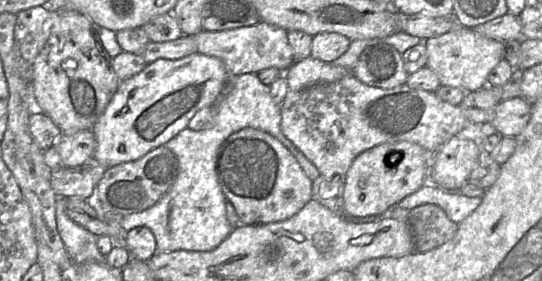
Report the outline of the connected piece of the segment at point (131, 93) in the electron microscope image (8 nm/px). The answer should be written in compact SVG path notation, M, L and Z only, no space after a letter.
M194 53L176 60L158 59L136 75L122 80L104 112L92 128L96 146L92 158L106 168L134 161L185 129L191 118L202 108L217 103L225 91L229 74L217 57Z

